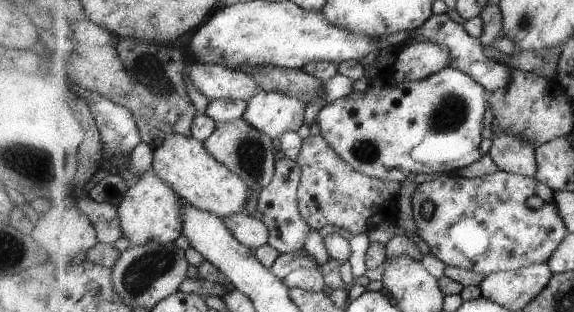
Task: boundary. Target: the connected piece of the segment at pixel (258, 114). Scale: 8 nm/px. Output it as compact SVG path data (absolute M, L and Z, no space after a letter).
M261 88L248 102L242 118L263 134L280 139L285 133L297 132L303 126L306 104L297 97Z

